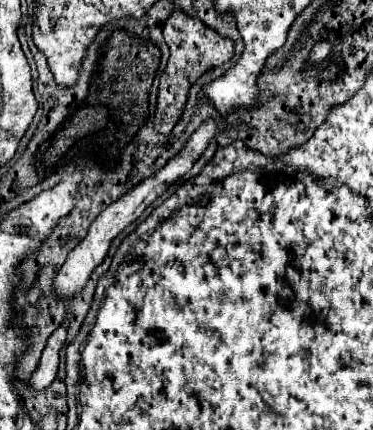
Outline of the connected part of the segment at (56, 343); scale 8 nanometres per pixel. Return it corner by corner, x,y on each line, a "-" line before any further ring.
67,321
49,337
45,349
43,349
43,355
41,355
41,361
39,361
39,367
35,369
33,377
31,377
31,385
33,389
45,389
49,387
55,377
57,377
57,367
59,367
59,351
65,343
65,335
67,335

